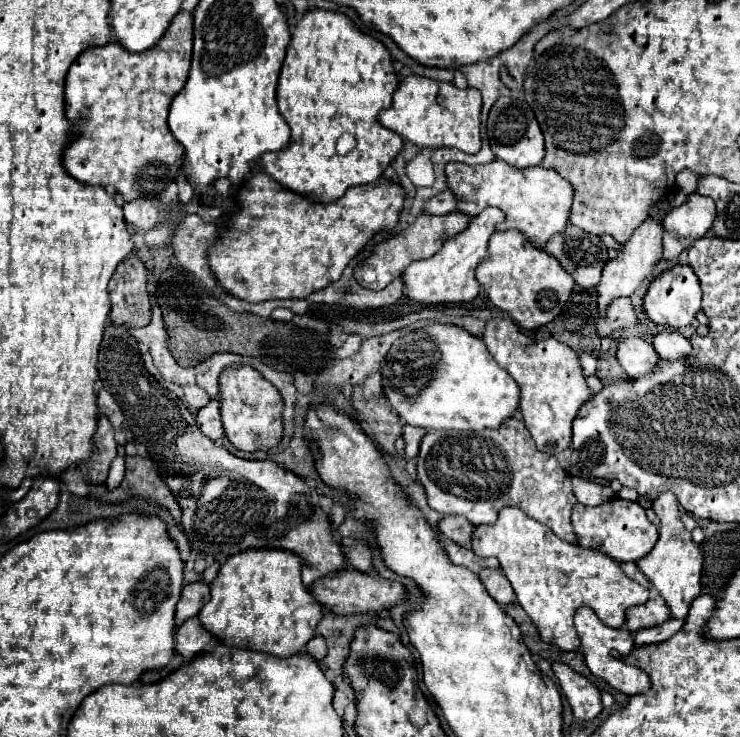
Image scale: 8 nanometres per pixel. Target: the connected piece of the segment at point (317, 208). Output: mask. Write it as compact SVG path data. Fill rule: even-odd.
M255 172L253 176L249 176L241 190L239 190L239 206L243 210L239 210L237 214L233 214L231 218L231 224L227 226L227 232L221 236L219 244L215 246L215 250L211 250L211 270L215 270L215 276L219 278L219 284L229 292L229 294L235 294L237 298L241 300L247 300L247 302L263 302L263 300L273 300L273 298L305 298L307 294L315 292L315 290L321 290L333 282L337 282L341 278L341 272L345 270L345 266L367 246L367 242L371 238L375 238L377 232L383 232L383 230L393 230L399 222L399 214L403 210L403 202L405 202L405 190L403 186L399 186L397 182L381 176L377 178L375 182L371 184L365 184L365 186L353 186L349 188L341 198L333 200L333 202L315 202L311 200L309 196L305 194L295 194L293 190L281 186L277 180L273 180L269 174L263 174L263 172Z

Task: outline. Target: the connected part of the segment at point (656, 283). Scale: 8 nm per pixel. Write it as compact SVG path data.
M677 264L675 268L663 272L659 278L653 280L647 296L645 296L645 312L647 318L659 326L671 326L671 328L681 328L689 326L697 312L701 310L701 286L699 280L695 278L695 272L687 264Z

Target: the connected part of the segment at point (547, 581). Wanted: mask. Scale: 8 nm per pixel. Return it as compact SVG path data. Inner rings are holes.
M515 506L503 508L495 524L475 526L473 552L481 558L495 556L501 562L503 574L509 578L519 604L537 626L541 638L561 650L581 648L579 634L573 626L573 616L579 606L593 608L603 624L623 628L627 608L649 600L649 590L633 582L619 562L603 552L563 542L551 528L527 518Z

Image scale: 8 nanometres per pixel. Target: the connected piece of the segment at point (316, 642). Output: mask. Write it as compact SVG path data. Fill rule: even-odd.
M315 636L309 640L309 644L305 646L305 652L309 652L313 658L317 660L323 660L323 656L327 654L327 648L325 648L325 638L323 636Z

